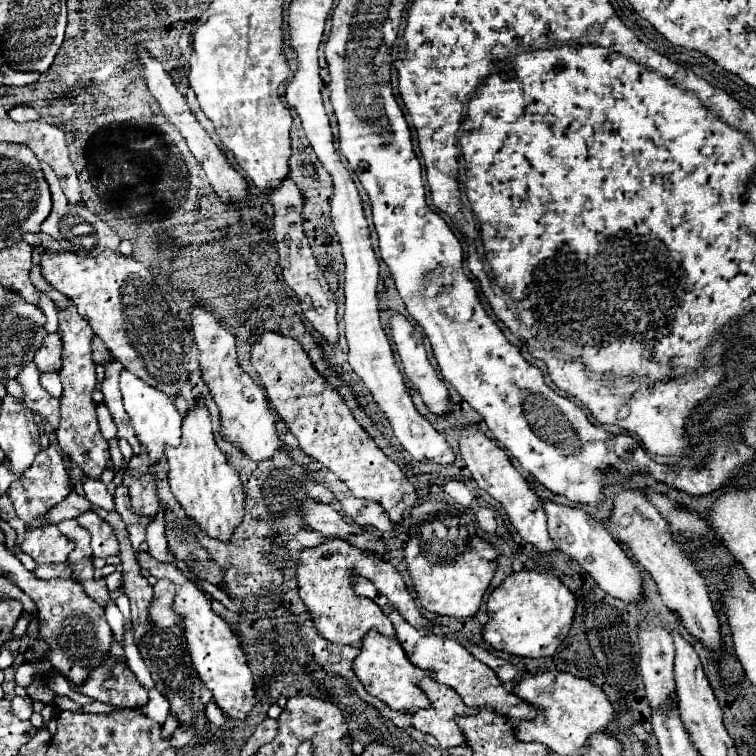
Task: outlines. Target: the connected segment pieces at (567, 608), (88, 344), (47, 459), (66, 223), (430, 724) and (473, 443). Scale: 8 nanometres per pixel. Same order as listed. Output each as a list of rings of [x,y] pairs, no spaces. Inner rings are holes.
[[[522,570],[510,574],[490,594],[486,610],[488,622],[482,628],[482,638],[494,650],[524,658],[542,658],[552,656],[568,636],[576,610],[576,600],[574,594],[556,576]]]
[[[70,304],[68,308],[58,308],[58,318],[60,318],[58,332],[62,336],[62,368],[58,374],[64,384],[58,444],[62,452],[66,452],[86,476],[100,478],[100,474],[108,468],[110,452],[108,452],[108,440],[104,440],[104,436],[100,434],[98,418],[96,418],[96,404],[92,400],[92,392],[96,388],[96,364],[92,360],[94,332],[90,324],[78,316],[74,304]]]
[[[48,446],[46,450],[42,450],[32,468],[28,468],[20,478],[16,478],[10,488],[8,488],[8,496],[16,508],[16,514],[20,520],[26,522],[26,526],[32,524],[34,518],[42,518],[46,516],[46,512],[50,508],[54,508],[58,502],[62,502],[62,498],[66,498],[66,494],[70,494],[70,478],[68,472],[62,466],[62,456],[54,446]]]
[[[40,162],[40,164],[42,164],[42,172],[46,176],[46,182],[50,184],[52,202],[54,202],[54,208],[52,208],[50,216],[42,224],[42,232],[50,234],[54,240],[58,240],[60,246],[62,246],[62,250],[66,250],[66,252],[76,252],[76,254],[100,254],[102,250],[118,252],[118,246],[120,246],[118,234],[114,230],[110,230],[84,204],[82,206],[70,206],[68,200],[66,200],[66,196],[62,194],[62,188],[60,188],[60,182],[58,182],[58,176],[54,174],[54,170],[50,166],[46,166],[46,162]]]
[[[432,678],[418,680],[418,686],[430,700],[430,708],[420,708],[412,714],[412,726],[420,732],[434,736],[442,748],[464,744],[464,736],[456,724],[456,716],[476,714],[476,708],[468,708],[456,690],[434,682]]]
[[[468,426],[462,430],[462,436],[460,436],[460,456],[466,462],[478,486],[504,506],[508,520],[512,522],[516,532],[522,536],[522,540],[536,546],[542,554],[554,552],[556,544],[552,542],[548,528],[546,528],[546,514],[542,510],[542,500],[532,492],[526,478],[512,466],[506,452],[498,448],[492,440],[488,440],[482,432],[478,432],[476,426]]]

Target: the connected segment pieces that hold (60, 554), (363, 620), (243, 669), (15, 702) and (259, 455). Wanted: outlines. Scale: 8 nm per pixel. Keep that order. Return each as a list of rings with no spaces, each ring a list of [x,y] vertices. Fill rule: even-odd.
[[[44,524],[32,530],[26,530],[26,536],[20,544],[20,550],[36,560],[36,564],[60,564],[68,560],[74,542],[66,538],[58,526]]]
[[[330,538],[330,540],[324,540],[322,544],[318,544],[314,548],[304,548],[300,558],[298,558],[298,566],[296,566],[298,594],[304,602],[304,606],[308,608],[310,618],[316,622],[316,630],[322,638],[326,638],[328,642],[334,642],[334,644],[356,644],[372,628],[380,630],[380,634],[384,634],[384,636],[394,636],[394,626],[388,620],[388,616],[380,610],[380,606],[376,602],[368,600],[368,598],[354,596],[352,586],[350,586],[350,576],[352,576],[354,570],[358,570],[358,574],[368,578],[380,592],[384,592],[388,596],[388,600],[392,600],[392,604],[398,608],[398,612],[402,612],[402,616],[410,624],[426,626],[430,630],[436,630],[438,634],[446,634],[448,638],[460,640],[472,656],[476,656],[480,662],[488,664],[488,660],[492,656],[486,650],[482,650],[476,644],[470,644],[466,638],[462,638],[460,632],[456,632],[452,628],[436,626],[420,614],[420,610],[416,608],[402,576],[396,572],[396,568],[390,562],[384,562],[378,556],[370,556],[364,550],[358,550],[356,546],[350,546],[348,542],[342,542],[340,538]]]
[[[140,552],[138,562],[154,578],[170,578],[170,580],[174,580],[174,584],[176,584],[174,610],[184,618],[182,626],[186,630],[186,640],[188,640],[188,648],[190,648],[190,656],[192,656],[194,668],[200,674],[204,686],[212,692],[212,698],[218,704],[218,708],[228,718],[244,720],[246,714],[256,704],[256,700],[254,700],[256,686],[254,686],[252,672],[248,668],[246,656],[244,656],[244,652],[240,648],[240,642],[238,642],[236,634],[230,630],[230,626],[218,614],[212,612],[210,600],[204,596],[204,592],[200,592],[174,564],[162,564],[162,562],[154,560],[146,552]]]
[[[26,696],[26,698],[12,698],[12,710],[14,714],[18,714],[18,718],[30,718],[32,716],[32,700]]]
[[[192,304],[190,316],[192,336],[198,348],[200,372],[220,410],[222,438],[236,444],[238,450],[244,450],[244,456],[248,456],[254,462],[264,462],[272,458],[280,448],[284,448],[284,442],[280,440],[280,434],[276,430],[276,422],[280,418],[270,412],[264,390],[240,368],[234,336],[220,324],[220,320],[212,312],[198,304]]]

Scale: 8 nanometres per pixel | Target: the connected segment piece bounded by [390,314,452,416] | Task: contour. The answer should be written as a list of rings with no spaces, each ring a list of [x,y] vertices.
[[[394,314],[392,320],[390,320],[390,324],[392,324],[392,336],[394,336],[394,342],[396,342],[396,350],[398,350],[398,356],[400,356],[402,368],[404,368],[404,374],[412,380],[412,384],[414,384],[416,390],[420,392],[422,402],[426,404],[426,408],[428,408],[434,416],[444,416],[444,414],[452,412],[450,392],[448,392],[444,380],[438,378],[438,372],[434,370],[434,366],[432,366],[430,360],[428,360],[422,334],[416,332],[416,328],[414,328],[404,316],[400,316],[400,314]]]

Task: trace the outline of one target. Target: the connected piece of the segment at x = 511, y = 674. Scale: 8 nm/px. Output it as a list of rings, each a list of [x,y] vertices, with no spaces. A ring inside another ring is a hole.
[[[506,662],[506,664],[502,664],[502,666],[496,666],[496,676],[498,676],[498,680],[500,680],[502,684],[506,684],[506,682],[516,680],[518,670],[516,670],[516,666],[514,666],[514,664]]]

